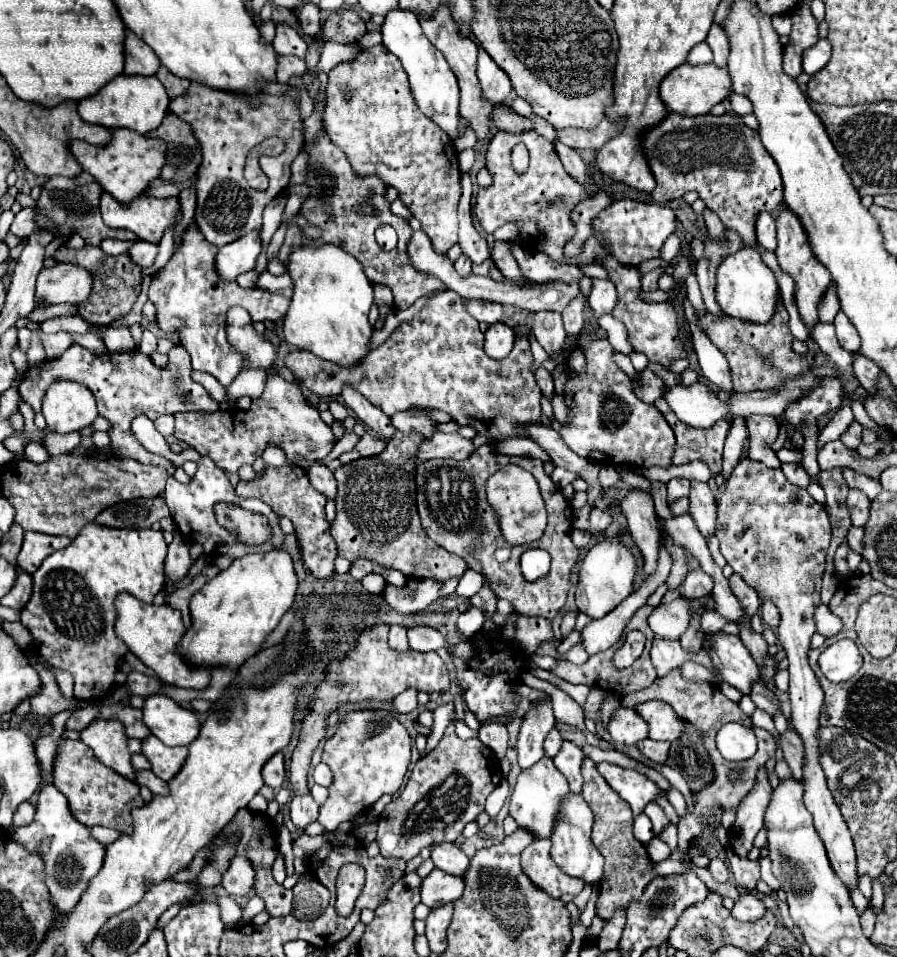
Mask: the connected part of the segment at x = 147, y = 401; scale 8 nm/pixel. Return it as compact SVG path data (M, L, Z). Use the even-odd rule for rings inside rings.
M72 344L64 356L56 358L56 360L46 360L40 368L32 368L24 374L22 384L18 388L20 398L30 404L34 408L34 412L40 410L42 404L42 396L46 392L46 388L54 382L54 380L74 380L84 384L86 388L92 390L96 399L97 409L100 416L104 416L110 422L110 446L114 450L114 454L118 456L130 456L136 458L138 462L146 462L146 464L154 464L154 466L164 466L170 468L172 462L156 456L152 452L148 452L132 434L130 430L130 422L138 416L138 414L146 414L148 418L158 418L160 414L176 414L176 412L216 412L218 410L218 402L210 398L210 394L206 392L206 388L198 382L192 380L190 376L192 368L190 368L190 356L186 354L186 350L182 350L182 346L174 346L170 352L170 360L164 368L156 368L150 360L150 356L140 354L138 350L130 350L130 352L104 352L100 356L92 354L88 348L80 346L80 344ZM176 390L186 390L190 394L190 402L182 402L180 398L176 398Z

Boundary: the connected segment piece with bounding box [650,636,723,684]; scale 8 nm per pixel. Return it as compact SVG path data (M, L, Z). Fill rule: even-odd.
M656 636L654 638L654 644L652 644L652 650L650 650L650 658L654 662L654 668L656 668L656 676L658 678L670 674L682 662L690 660L706 666L717 677L719 684L723 681L714 666L712 666L711 660L703 648L696 654L686 654L680 648L680 642L678 640L666 640L666 638Z

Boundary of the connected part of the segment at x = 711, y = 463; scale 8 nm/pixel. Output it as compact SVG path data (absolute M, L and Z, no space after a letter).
M662 398L654 406L664 414L664 418L668 420L668 424L672 426L676 434L676 450L674 450L672 462L686 464L692 460L702 460L710 468L710 472L716 476L722 468L722 448L724 448L726 432L730 428L728 420L716 422L712 428L702 430L702 428L692 428L680 422Z

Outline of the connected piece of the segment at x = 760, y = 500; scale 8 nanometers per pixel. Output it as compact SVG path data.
M740 458L718 496L716 538L720 540L720 552L732 570L742 576L742 580L752 586L762 600L774 602L780 612L778 640L790 662L790 722L804 744L804 766L800 780L804 786L804 806L814 816L814 826L824 840L834 872L850 888L858 884L856 854L850 830L840 814L840 808L834 804L834 798L826 786L824 770L818 762L818 718L824 694L808 662L810 638L816 632L814 610L820 606L822 576L832 538L830 520L824 506L818 504L806 490L786 482L782 470L770 470L762 466L762 462Z

